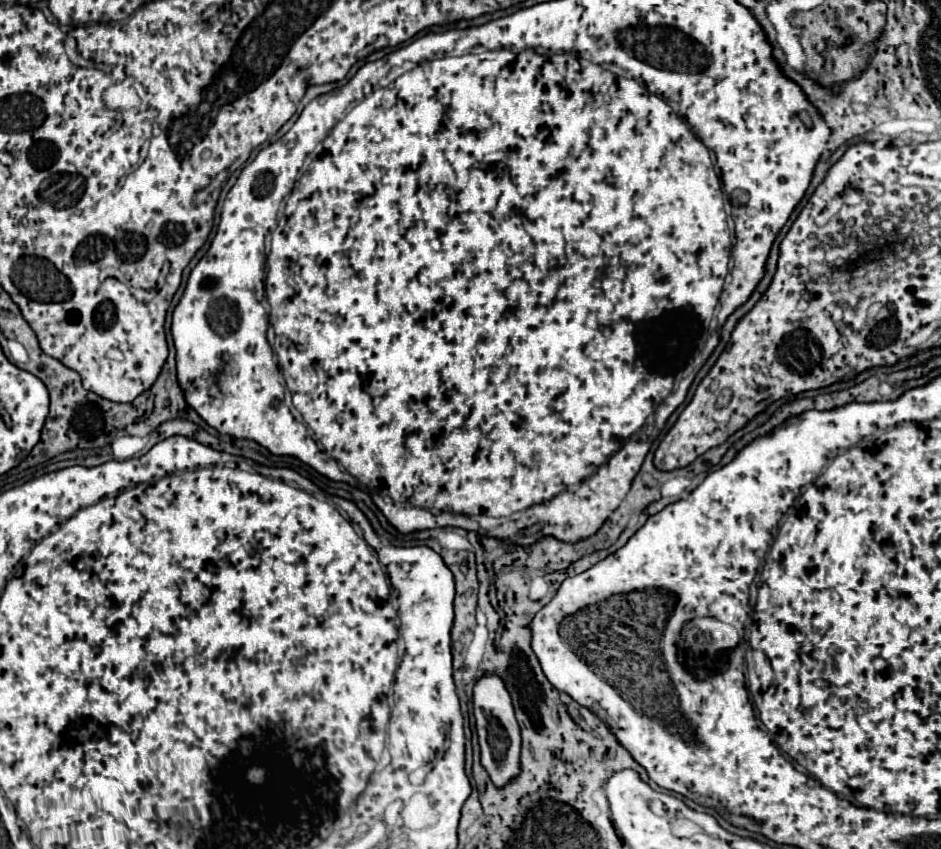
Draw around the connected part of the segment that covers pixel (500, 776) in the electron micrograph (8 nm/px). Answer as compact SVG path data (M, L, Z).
M484 674L474 686L474 716L482 750L482 766L496 786L506 786L520 772L520 726L514 716L510 694L496 674Z

